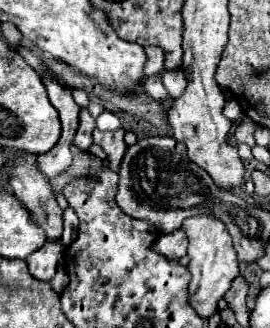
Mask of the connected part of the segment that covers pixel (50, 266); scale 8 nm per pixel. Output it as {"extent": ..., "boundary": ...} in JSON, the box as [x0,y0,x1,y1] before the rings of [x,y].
{"extent":[26,242,64,282],"boundary":[[[46,242],[38,252],[28,256],[26,264],[28,264],[30,274],[36,280],[48,282],[56,274],[56,266],[58,266],[58,260],[62,258],[62,252],[64,252],[62,244],[50,244],[50,242]]]}

